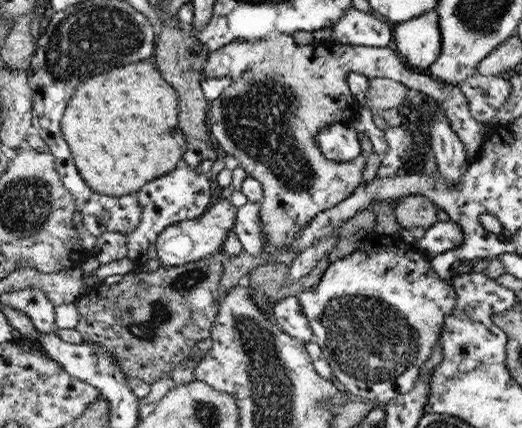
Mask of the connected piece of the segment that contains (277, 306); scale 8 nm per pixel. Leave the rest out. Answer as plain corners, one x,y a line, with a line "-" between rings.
282,299
273,304
276,321
282,325
284,333
296,337
302,344
314,341
313,329
298,299

